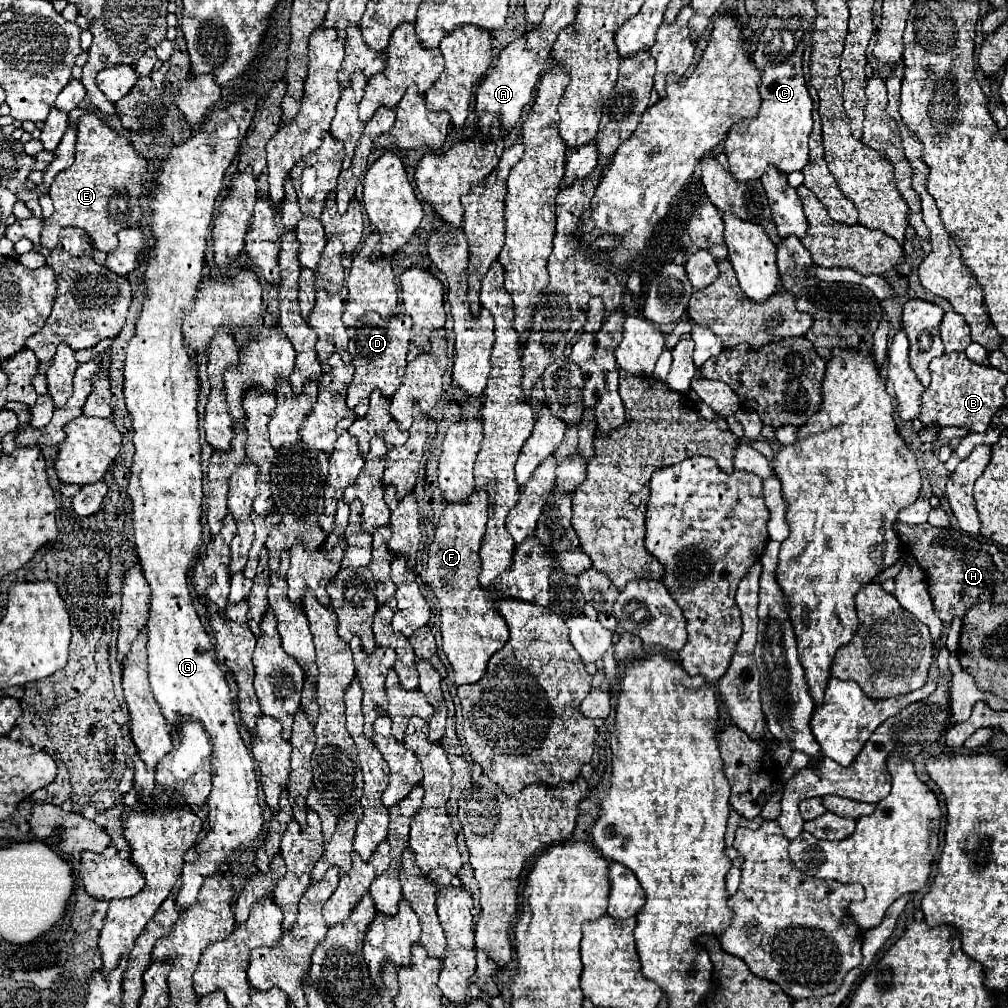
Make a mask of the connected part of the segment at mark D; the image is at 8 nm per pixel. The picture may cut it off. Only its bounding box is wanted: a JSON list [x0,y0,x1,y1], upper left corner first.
[348,312,412,418]

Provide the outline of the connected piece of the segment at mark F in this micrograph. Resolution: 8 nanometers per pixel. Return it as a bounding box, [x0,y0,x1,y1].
[428,490,506,684]

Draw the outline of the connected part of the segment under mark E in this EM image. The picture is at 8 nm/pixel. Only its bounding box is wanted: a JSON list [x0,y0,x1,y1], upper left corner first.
[40,112,148,252]

